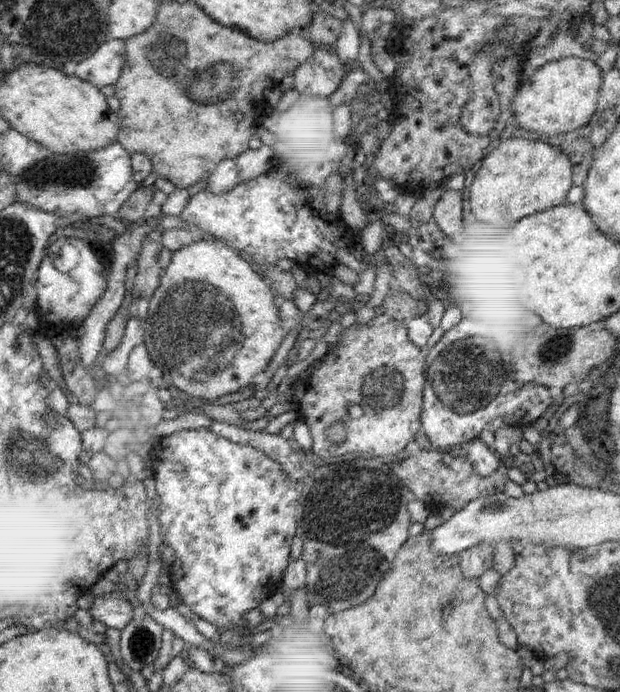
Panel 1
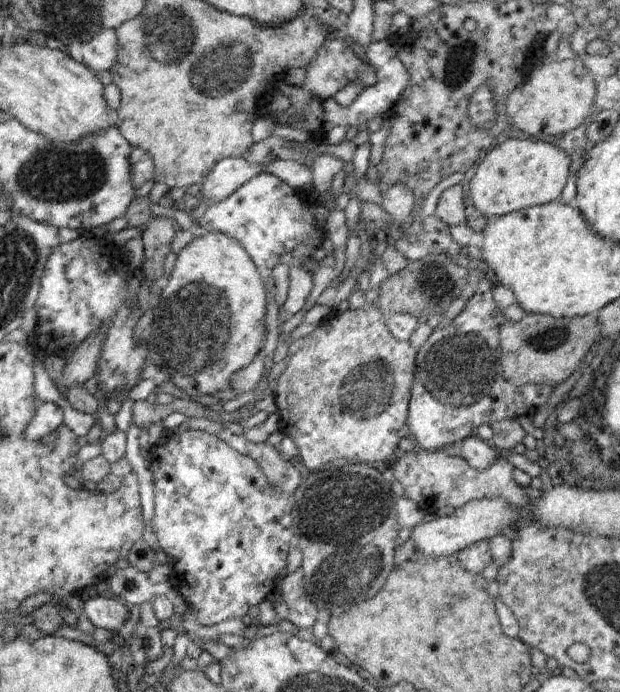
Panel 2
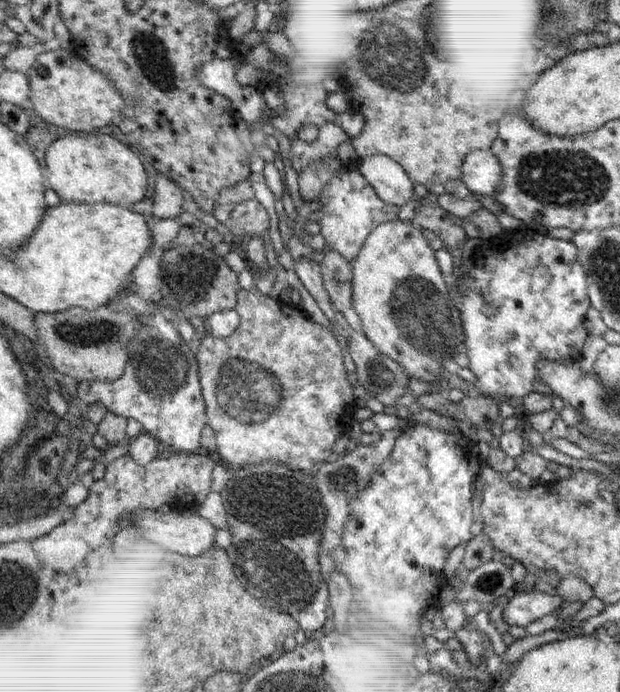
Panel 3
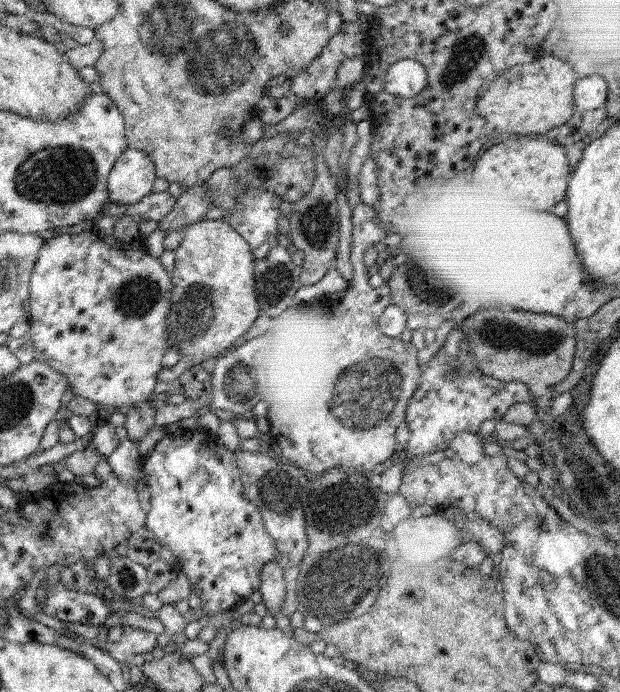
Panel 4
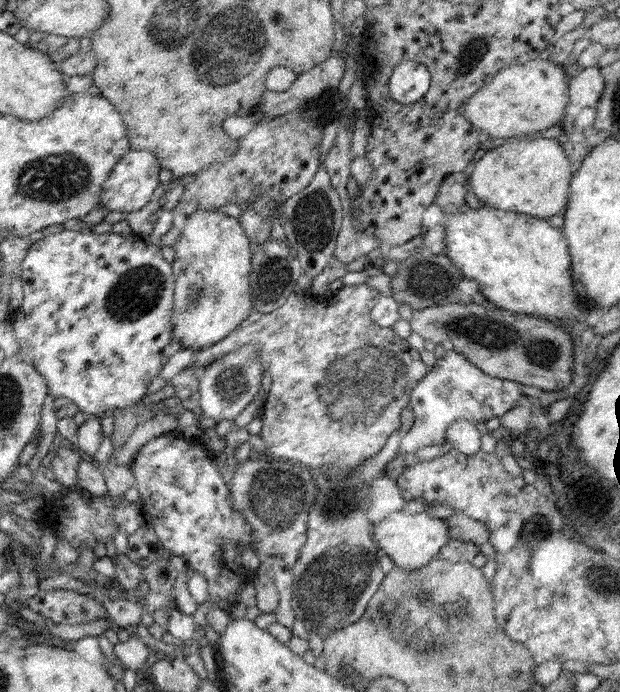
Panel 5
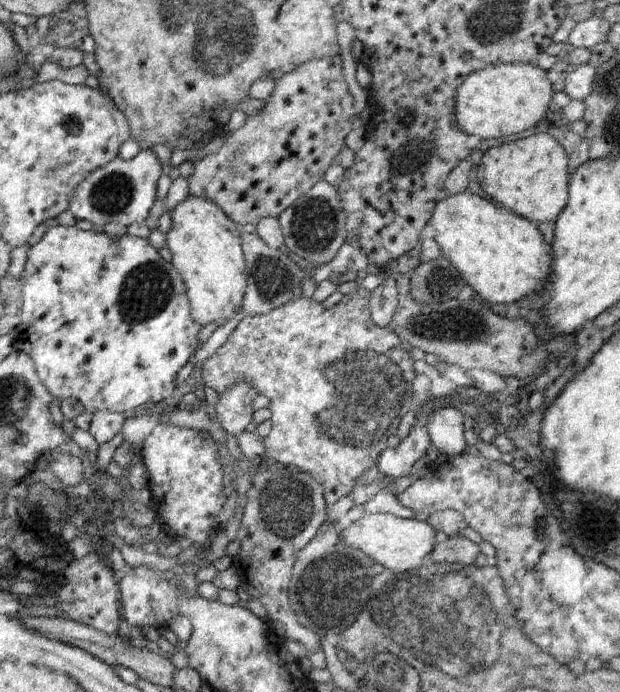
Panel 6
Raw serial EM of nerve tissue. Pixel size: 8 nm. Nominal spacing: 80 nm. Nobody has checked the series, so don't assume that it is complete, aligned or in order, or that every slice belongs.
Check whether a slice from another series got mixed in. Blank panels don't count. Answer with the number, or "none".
none

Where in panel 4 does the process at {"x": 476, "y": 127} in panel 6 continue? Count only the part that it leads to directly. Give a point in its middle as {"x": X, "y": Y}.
{"x": 530, "y": 99}

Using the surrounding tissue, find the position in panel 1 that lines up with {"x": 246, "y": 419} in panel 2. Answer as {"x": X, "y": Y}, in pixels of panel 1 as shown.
{"x": 254, "y": 415}

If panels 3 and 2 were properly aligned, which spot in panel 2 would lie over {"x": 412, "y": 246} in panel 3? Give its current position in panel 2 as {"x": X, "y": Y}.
{"x": 196, "y": 249}

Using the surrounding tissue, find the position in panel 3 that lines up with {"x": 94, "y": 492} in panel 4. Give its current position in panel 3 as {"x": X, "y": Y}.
{"x": 527, "y": 490}

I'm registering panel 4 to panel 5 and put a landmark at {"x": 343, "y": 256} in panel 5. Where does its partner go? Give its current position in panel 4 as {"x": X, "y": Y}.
{"x": 349, "y": 258}

